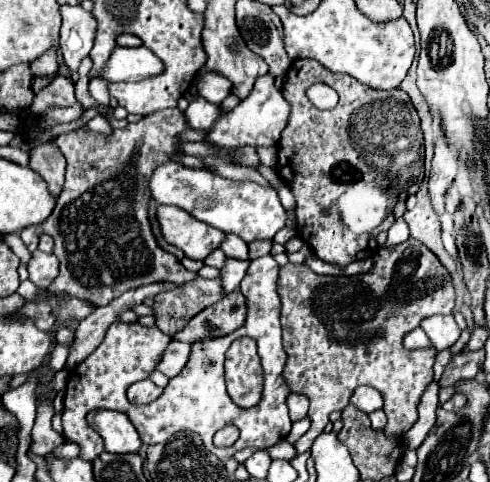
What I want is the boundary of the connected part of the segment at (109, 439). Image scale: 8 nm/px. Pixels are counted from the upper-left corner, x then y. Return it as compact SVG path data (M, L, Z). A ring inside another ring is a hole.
M91 411L87 413L87 423L103 437L109 453L137 453L141 447L137 429L121 411Z

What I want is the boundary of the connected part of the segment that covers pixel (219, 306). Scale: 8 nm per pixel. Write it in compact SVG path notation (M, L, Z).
M235 289L215 305L203 309L193 319L189 319L185 327L173 335L173 339L193 343L195 339L211 339L227 335L243 327L245 317L247 317L247 299L239 289Z

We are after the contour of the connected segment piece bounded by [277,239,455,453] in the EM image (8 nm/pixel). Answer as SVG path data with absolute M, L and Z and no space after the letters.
M407 239L397 247L379 249L373 257L375 265L365 275L317 275L307 265L291 265L279 269L277 293L281 295L281 327L283 327L283 349L287 353L287 363L283 369L283 379L291 393L301 393L309 397L309 417L311 429L295 443L297 453L303 453L311 447L317 435L323 433L329 423L329 415L333 411L343 411L349 403L349 397L355 387L369 385L375 387L385 401L387 435L403 437L405 431L417 421L417 403L425 391L425 387L433 379L433 363L435 349L403 349L405 333L413 331L421 319L429 315L449 315L455 305L455 293L451 285L451 277L439 259L417 239Z

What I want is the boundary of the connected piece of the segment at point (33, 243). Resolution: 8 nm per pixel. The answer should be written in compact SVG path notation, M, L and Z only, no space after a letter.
M25 227L21 233L19 233L19 237L23 239L23 243L27 245L27 249L33 253L35 249L37 249L37 245L39 245L39 227Z

